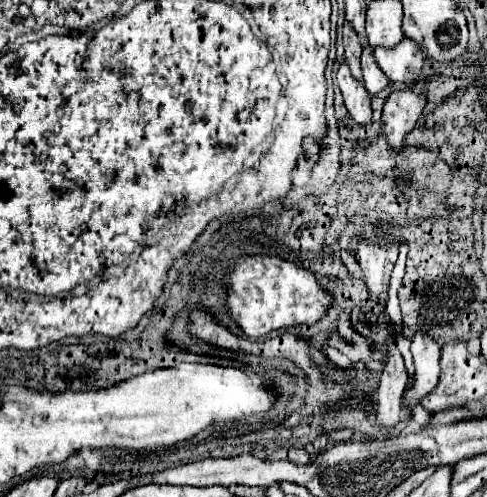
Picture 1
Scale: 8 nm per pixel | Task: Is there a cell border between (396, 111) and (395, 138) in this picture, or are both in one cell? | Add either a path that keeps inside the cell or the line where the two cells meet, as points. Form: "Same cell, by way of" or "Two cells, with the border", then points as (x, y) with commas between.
Same cell, by way of (398, 125)

